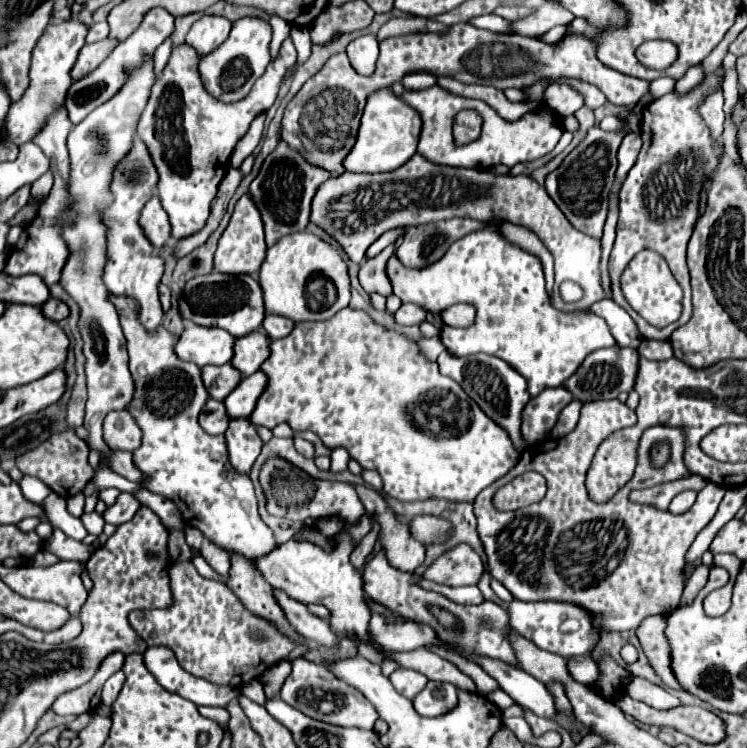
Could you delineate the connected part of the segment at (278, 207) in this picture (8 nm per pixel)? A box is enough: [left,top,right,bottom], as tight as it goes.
[249,140,331,246]

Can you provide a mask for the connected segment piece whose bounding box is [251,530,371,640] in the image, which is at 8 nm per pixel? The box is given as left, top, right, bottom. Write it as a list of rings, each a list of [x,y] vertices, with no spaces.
[[[343,530],[343,540],[339,540],[339,548],[335,548],[335,552],[325,552],[323,548],[311,542],[289,540],[265,556],[257,556],[255,560],[251,558],[251,562],[261,572],[261,576],[271,584],[273,590],[281,590],[289,598],[299,600],[303,604],[315,602],[329,608],[331,628],[339,636],[355,634],[361,640],[367,640],[367,624],[371,618],[371,610],[365,604],[361,572],[355,572],[349,562],[351,552],[353,538],[349,532]]]

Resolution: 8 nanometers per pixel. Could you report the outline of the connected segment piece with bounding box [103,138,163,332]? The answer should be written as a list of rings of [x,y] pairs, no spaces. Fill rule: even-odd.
[[[135,138],[131,152],[123,158],[123,164],[115,170],[115,180],[111,184],[113,204],[103,212],[103,220],[107,222],[107,246],[111,260],[107,262],[103,282],[107,284],[113,296],[127,296],[133,298],[139,306],[137,318],[147,332],[155,332],[163,322],[163,308],[157,296],[157,284],[163,276],[163,258],[155,256],[151,242],[147,242],[141,226],[139,226],[139,212],[143,204],[153,196],[157,184],[157,172],[151,164],[151,156],[145,144]]]

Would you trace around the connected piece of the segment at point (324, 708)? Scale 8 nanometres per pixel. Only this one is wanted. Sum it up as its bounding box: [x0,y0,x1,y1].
[279,658,379,730]

